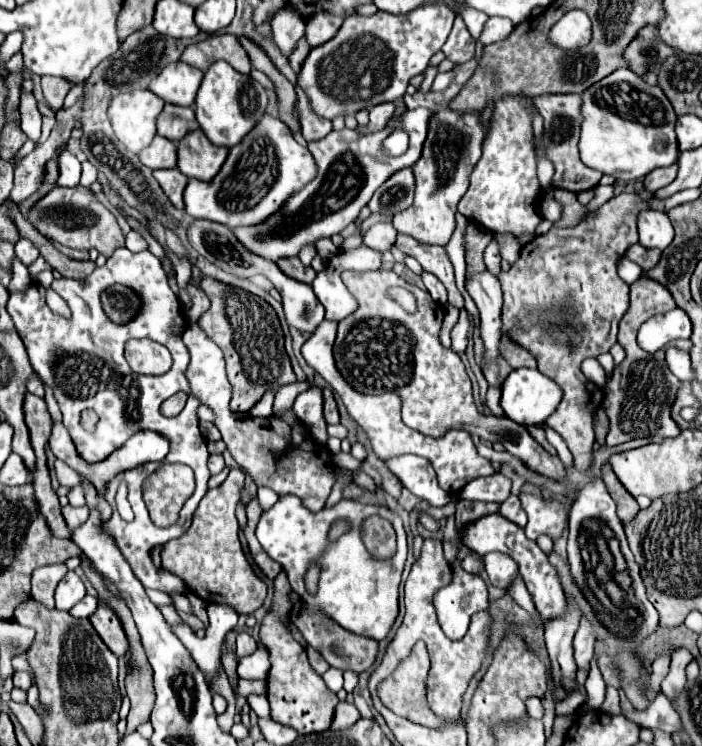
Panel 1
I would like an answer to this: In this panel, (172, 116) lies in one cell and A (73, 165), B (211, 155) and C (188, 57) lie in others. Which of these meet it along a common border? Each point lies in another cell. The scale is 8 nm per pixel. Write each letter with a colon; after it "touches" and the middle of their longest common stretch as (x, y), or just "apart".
A: apart
B: touches (187, 133)
C: apart

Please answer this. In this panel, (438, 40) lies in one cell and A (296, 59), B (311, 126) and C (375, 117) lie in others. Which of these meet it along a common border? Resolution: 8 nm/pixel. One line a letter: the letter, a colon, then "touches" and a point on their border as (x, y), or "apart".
A: touches (304, 60)
B: touches (310, 104)
C: touches (382, 103)

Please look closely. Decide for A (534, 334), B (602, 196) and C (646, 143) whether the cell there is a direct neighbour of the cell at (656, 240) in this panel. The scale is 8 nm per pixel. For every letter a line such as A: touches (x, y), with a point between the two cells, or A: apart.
A: touches (637, 224)
B: apart
C: apart

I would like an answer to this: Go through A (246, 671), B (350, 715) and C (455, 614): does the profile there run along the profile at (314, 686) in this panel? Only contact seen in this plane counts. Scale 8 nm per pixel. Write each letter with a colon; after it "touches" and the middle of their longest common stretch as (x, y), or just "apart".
A: touches (270, 662)
B: touches (333, 715)
C: apart

